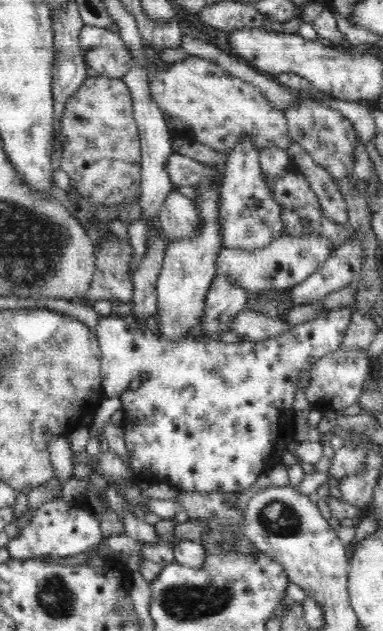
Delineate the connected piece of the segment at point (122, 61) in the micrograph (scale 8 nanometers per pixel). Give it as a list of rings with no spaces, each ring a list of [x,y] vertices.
[[[84,26],[80,45],[86,64],[100,76],[123,79],[132,68],[130,49],[111,28]]]

